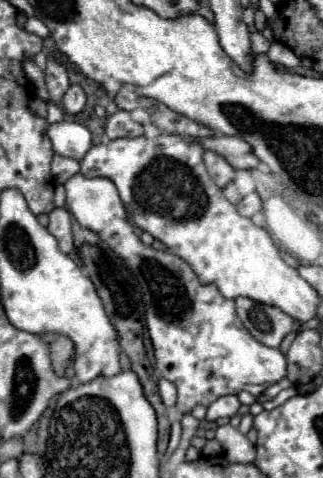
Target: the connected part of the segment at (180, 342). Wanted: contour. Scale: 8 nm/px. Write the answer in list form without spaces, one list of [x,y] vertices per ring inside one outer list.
[[[74,174],[66,184],[66,204],[68,210],[74,214],[78,224],[86,230],[92,230],[100,236],[108,248],[126,262],[130,274],[140,284],[144,294],[144,308],[146,308],[146,328],[154,346],[154,358],[156,358],[156,374],[174,382],[178,388],[178,404],[176,408],[180,412],[190,412],[196,404],[208,406],[220,396],[226,394],[238,394],[240,390],[248,390],[248,384],[260,384],[270,386],[276,384],[280,378],[286,376],[286,358],[280,350],[268,348],[260,342],[256,342],[250,332],[244,328],[240,318],[234,310],[234,300],[224,298],[214,284],[200,284],[198,276],[192,272],[192,268],[178,258],[176,254],[168,250],[154,250],[152,246],[142,244],[142,240],[134,234],[134,228],[130,224],[130,218],[124,210],[124,204],[116,192],[116,186],[112,180],[104,178],[86,178],[80,174]]]

